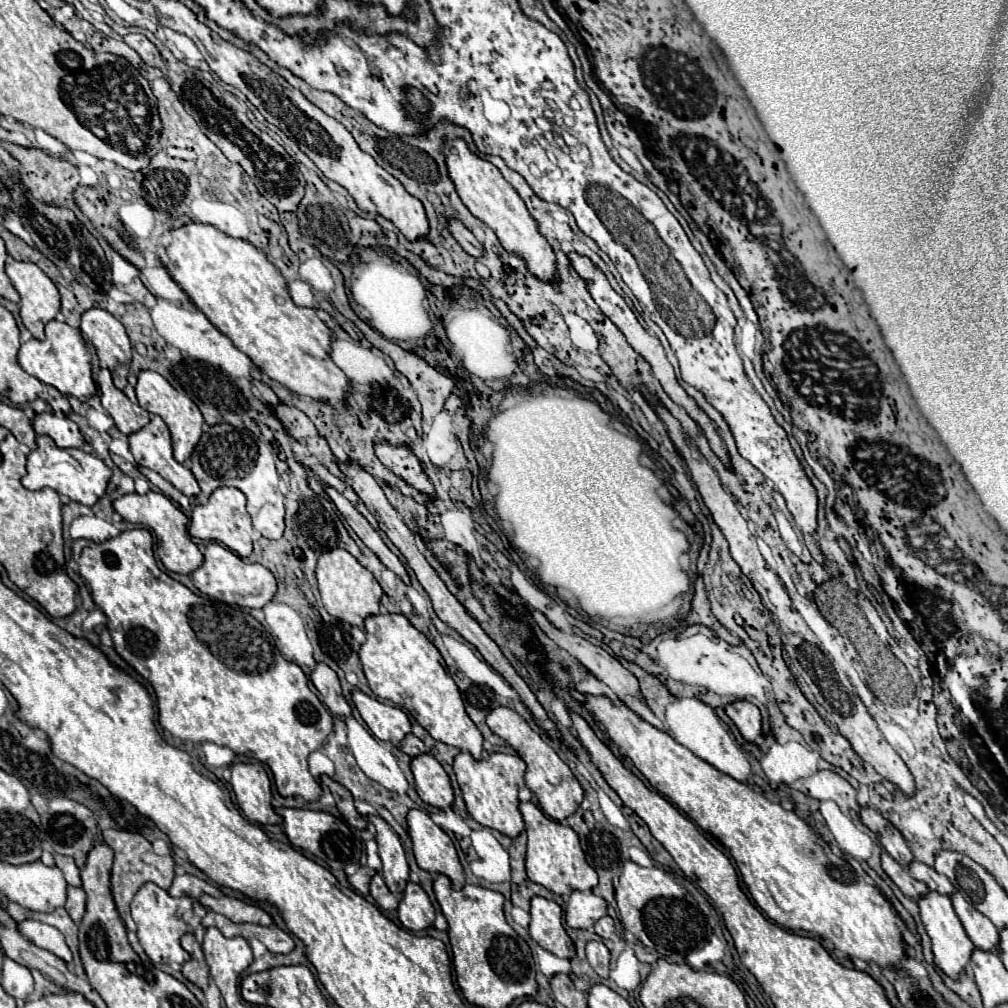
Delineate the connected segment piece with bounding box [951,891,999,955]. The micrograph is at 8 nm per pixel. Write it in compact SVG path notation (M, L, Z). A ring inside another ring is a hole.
M959 891L951 897L955 913L959 915L967 937L973 941L973 945L977 949L989 951L999 955L999 931L997 927L985 917L979 915L979 911L975 911L975 907L971 907L971 903L967 903L967 899L963 899L963 895L959 895Z

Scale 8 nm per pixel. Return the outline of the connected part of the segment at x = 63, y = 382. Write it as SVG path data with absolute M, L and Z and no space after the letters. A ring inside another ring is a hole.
M49 321L45 325L45 339L29 339L19 349L19 365L39 381L57 387L63 395L73 395L77 399L95 395L97 387L91 377L91 355L81 333L67 323Z

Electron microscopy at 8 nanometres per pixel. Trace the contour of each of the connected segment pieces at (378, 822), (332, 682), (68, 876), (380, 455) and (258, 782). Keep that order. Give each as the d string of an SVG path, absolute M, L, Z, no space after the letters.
M369 815L367 817L375 829L375 841L379 845L379 857L383 861L383 879L389 891L395 897L401 897L405 891L405 885L409 881L409 865L405 859L405 851L401 847L399 835L379 817L379 815Z
M317 663L317 669L313 671L311 681L317 687L317 691L321 693L323 703L331 709L333 715L337 715L339 719L351 717L351 707L345 701L345 697L341 695L341 685L337 679L337 673L331 667L327 667L325 663Z
M55 855L55 863L61 869L65 881L73 887L81 887L81 877L79 877L79 869L75 865L75 861L71 857L63 857L63 855Z
M375 441L373 443L375 457L391 469L397 477L401 477L407 485L411 485L415 491L425 495L427 499L435 499L435 487L429 481L427 473L421 467L421 461L407 445L391 445L387 441Z
M261 763L231 765L231 787L245 817L261 825L281 825L283 819L271 807L271 781Z

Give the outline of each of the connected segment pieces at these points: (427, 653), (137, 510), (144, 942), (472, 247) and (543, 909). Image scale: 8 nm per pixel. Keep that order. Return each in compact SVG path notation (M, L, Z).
M369 615L365 619L365 635L367 641L359 649L359 659L371 691L407 709L435 741L465 749L475 759L481 759L483 735L465 713L461 693L437 647L403 615Z
M147 491L145 495L139 495L139 493L123 495L121 499L115 499L113 501L113 509L125 521L129 521L129 523L143 523L149 529L153 529L153 533L157 537L157 553L159 553L159 559L163 561L163 565L169 571L189 575L189 573L193 573L203 563L201 551L197 549L197 545L191 541L191 537L187 533L187 517L163 493Z
M145 883L133 903L131 903L131 917L137 925L137 939L143 947L143 951L147 953L147 957L153 961L153 963L163 963L163 965L169 965L169 963L187 963L187 959L191 959L191 955L187 955L187 951L183 951L179 939L183 933L187 931L193 931L203 915L207 913L207 909L195 901L195 899L187 899L187 897L171 897L167 895L167 891L163 891L161 887L157 887L155 883Z
M451 219L451 233L455 235L455 239L459 241L459 245L471 255L471 257L483 257L485 249L483 245L473 237L473 233L469 229L465 229L457 219Z
M533 897L529 915L531 915L531 921L527 929L537 945L563 959L575 957L573 941L569 939L563 927L561 907L555 901L549 901L545 897Z

